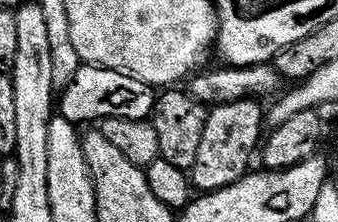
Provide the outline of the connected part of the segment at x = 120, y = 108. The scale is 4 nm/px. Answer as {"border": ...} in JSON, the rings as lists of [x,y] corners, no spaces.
{"border":[[[84,63],[78,71],[74,71],[74,79],[70,79],[67,87],[59,90],[58,113],[73,123],[99,123],[104,117],[145,119],[151,114],[156,98],[153,86],[142,79],[131,77],[129,73],[120,73],[116,69],[103,69],[101,65]]]}

